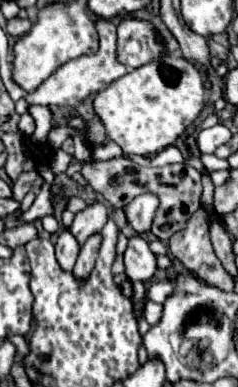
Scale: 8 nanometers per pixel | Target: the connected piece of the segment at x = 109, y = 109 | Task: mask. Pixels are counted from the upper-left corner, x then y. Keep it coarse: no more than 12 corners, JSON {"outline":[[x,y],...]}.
{"outline":[[165,54],[93,100],[109,140],[153,156],[203,110],[201,72]]}

